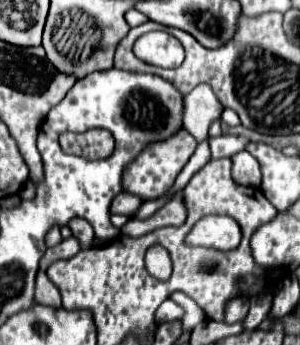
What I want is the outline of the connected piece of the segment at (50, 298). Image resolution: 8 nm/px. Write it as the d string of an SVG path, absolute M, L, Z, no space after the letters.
M38 271L36 275L36 291L34 291L34 301L36 303L46 303L46 305L52 305L52 307L60 307L60 295L58 295L58 289L54 287L54 283L46 277L44 271Z

